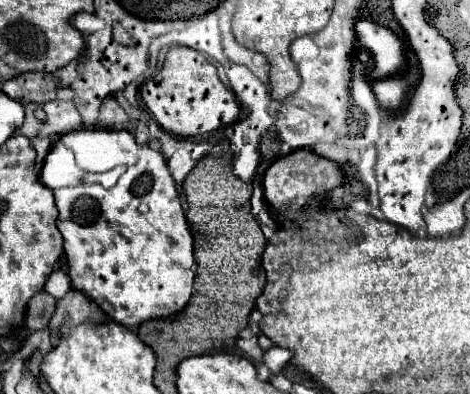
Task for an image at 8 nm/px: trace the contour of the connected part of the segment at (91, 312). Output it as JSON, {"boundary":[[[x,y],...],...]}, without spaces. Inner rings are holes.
{"boundary":[[[71,289],[63,299],[57,301],[57,311],[49,323],[49,331],[51,335],[57,335],[61,339],[69,335],[71,329],[75,329],[85,321],[105,323],[107,319],[109,317],[91,299],[87,299],[81,291]]]}

